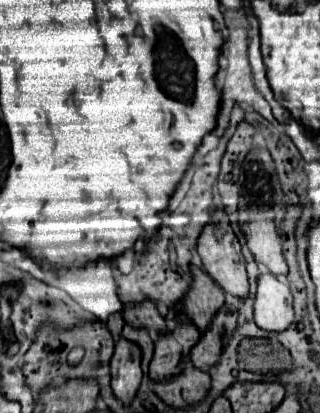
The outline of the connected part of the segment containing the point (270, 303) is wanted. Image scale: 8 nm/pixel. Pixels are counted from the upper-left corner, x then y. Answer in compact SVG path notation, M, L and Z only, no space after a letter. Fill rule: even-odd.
M270 272L256 278L254 320L264 330L286 330L294 320L290 288Z

